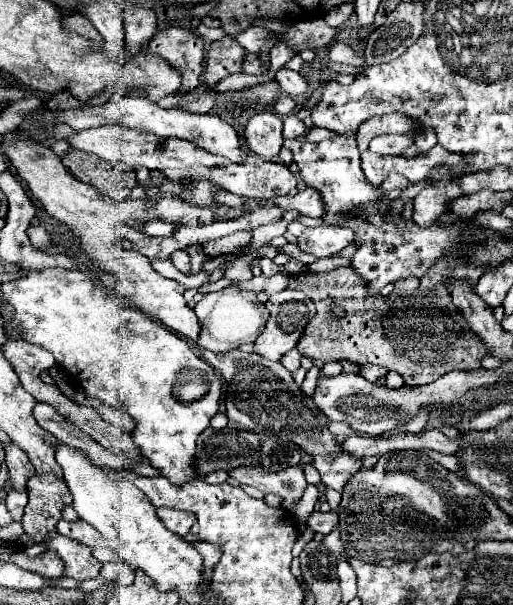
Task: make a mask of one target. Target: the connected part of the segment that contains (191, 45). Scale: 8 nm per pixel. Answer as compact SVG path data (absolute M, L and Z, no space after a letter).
M165 27L149 41L149 51L165 57L175 69L183 73L183 85L179 91L191 91L199 85L199 77L205 69L205 39L185 27Z

